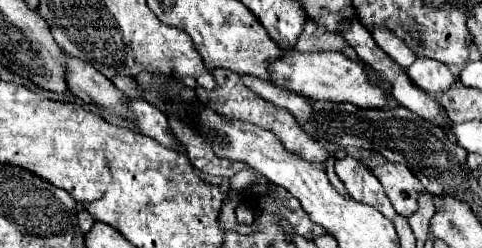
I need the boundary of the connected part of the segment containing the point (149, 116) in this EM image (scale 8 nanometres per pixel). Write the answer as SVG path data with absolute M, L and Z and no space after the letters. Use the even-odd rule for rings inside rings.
M131 99L131 107L135 111L137 119L137 127L141 129L141 133L161 141L165 147L175 147L175 135L167 123L167 117L161 115L159 109L151 107L145 99Z

